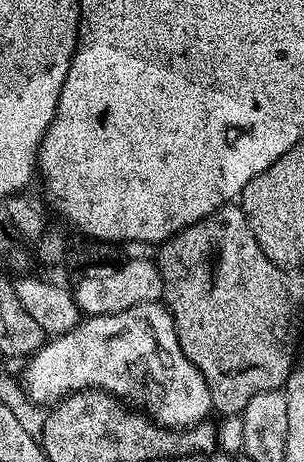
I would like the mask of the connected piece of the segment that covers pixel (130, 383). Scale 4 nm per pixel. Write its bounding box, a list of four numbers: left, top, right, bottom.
[22,302,213,430]

